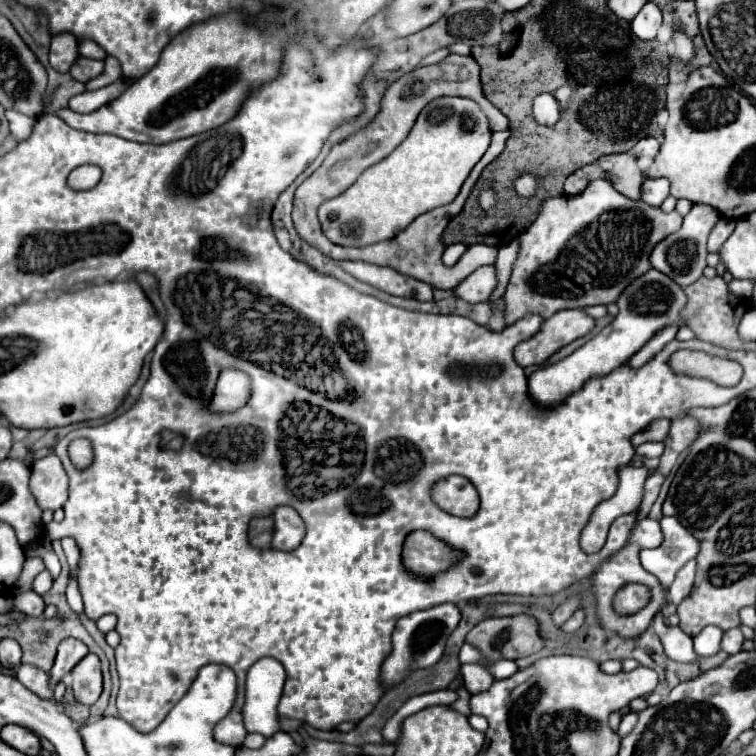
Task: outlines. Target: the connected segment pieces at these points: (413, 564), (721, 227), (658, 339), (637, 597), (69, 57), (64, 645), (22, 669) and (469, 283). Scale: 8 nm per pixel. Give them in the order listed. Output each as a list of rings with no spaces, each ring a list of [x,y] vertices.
[[[412,531],[402,547],[404,567],[416,577],[434,577],[460,563],[464,551],[436,539],[430,531]]]
[[[722,217],[722,219],[718,221],[718,225],[714,227],[714,231],[712,231],[708,237],[708,252],[716,253],[716,251],[722,247],[722,243],[724,243],[724,241],[730,237],[730,233],[734,231],[734,227],[736,227],[736,221]]]
[[[674,323],[674,325],[670,325],[670,327],[666,327],[664,331],[660,331],[660,333],[656,333],[636,355],[632,355],[630,357],[630,365],[632,367],[640,367],[640,365],[644,365],[650,357],[654,357],[668,341],[672,341],[674,339],[674,335],[676,335],[676,331],[678,331],[678,323]]]
[[[626,583],[622,591],[614,597],[614,611],[618,615],[632,615],[647,605],[650,600],[649,590],[642,583]]]
[[[62,31],[62,35],[52,37],[50,45],[50,65],[58,73],[66,73],[70,65],[80,57],[76,49],[76,37],[70,35],[70,31]]]
[[[64,639],[60,645],[58,645],[58,653],[56,653],[56,659],[54,659],[54,667],[50,671],[54,683],[60,681],[82,657],[84,657],[84,649],[82,649],[82,641],[78,639]]]
[[[20,665],[20,667],[16,669],[16,679],[18,679],[26,689],[30,689],[34,695],[38,695],[40,699],[52,701],[54,693],[52,693],[52,687],[50,687],[50,677],[48,677],[48,673],[38,671],[38,669],[32,667],[32,665]]]
[[[480,267],[474,273],[470,273],[464,281],[460,281],[452,293],[458,299],[466,299],[466,303],[482,303],[488,299],[488,295],[492,293],[496,285],[496,277],[494,277],[494,267]]]

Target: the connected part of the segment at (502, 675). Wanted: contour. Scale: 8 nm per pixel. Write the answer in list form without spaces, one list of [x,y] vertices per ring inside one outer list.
[[[502,659],[502,661],[496,661],[490,669],[492,669],[492,675],[496,679],[506,679],[506,677],[510,677],[510,675],[514,675],[518,671],[518,665],[514,661]]]

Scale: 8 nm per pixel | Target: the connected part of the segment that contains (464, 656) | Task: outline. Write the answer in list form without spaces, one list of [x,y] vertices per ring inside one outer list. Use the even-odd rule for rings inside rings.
[[[464,643],[464,645],[462,645],[460,655],[458,655],[460,665],[464,665],[464,663],[476,663],[476,661],[480,661],[480,657],[482,657],[482,655],[480,655],[474,647],[470,647],[468,643]]]

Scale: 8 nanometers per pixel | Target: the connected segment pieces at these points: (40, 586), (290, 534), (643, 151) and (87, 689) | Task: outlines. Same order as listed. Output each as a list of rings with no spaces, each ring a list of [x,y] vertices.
[[[44,569],[42,573],[38,573],[38,575],[36,575],[32,589],[34,589],[36,593],[40,593],[40,595],[43,596],[47,593],[47,591],[50,591],[50,587],[52,587],[52,575]]]
[[[276,507],[274,511],[274,537],[272,549],[278,551],[292,551],[300,545],[304,537],[304,521],[292,507]]]
[[[646,137],[646,139],[642,139],[630,153],[634,155],[634,157],[656,157],[656,153],[658,153],[658,149],[660,149],[660,139],[654,139],[654,137]]]
[[[88,653],[74,669],[72,669],[72,693],[74,699],[82,705],[92,705],[98,701],[102,693],[102,671],[100,659],[94,653]]]

